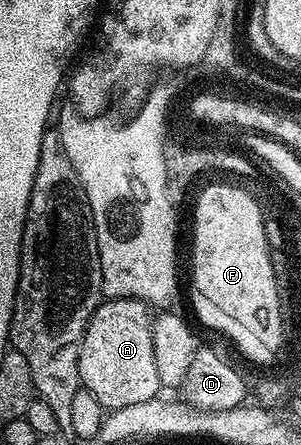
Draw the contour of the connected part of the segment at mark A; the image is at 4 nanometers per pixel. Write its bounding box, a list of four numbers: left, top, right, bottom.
[79,298,160,411]

